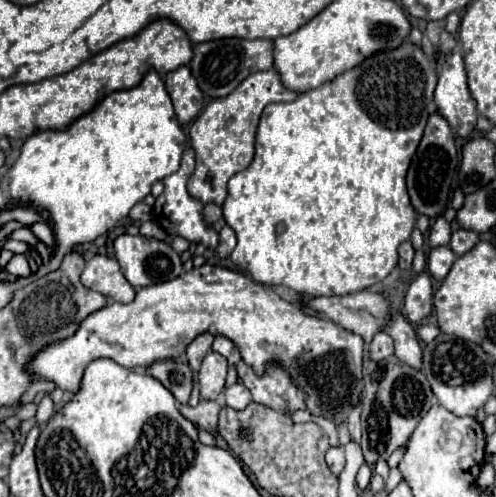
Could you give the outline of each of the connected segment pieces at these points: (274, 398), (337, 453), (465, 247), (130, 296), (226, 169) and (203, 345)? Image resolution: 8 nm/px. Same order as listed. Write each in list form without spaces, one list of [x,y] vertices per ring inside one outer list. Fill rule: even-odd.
[[[244,362],[236,364],[236,370],[242,384],[252,392],[254,402],[282,412],[304,408],[304,394],[288,380],[288,374],[280,366],[270,364],[264,376],[256,376]]]
[[[330,446],[330,450],[326,452],[326,464],[338,476],[344,470],[344,448],[342,446]]]
[[[458,228],[456,232],[452,232],[452,240],[450,240],[450,248],[462,256],[464,252],[468,252],[470,248],[474,248],[476,244],[480,242],[478,234],[472,232],[472,230],[464,230],[464,228]]]
[[[94,256],[86,264],[82,272],[82,284],[94,292],[104,294],[106,298],[112,298],[114,302],[132,302],[136,294],[134,286],[120,272],[116,260],[108,256]]]
[[[272,68],[266,72],[252,72],[234,92],[224,98],[214,98],[190,126],[190,144],[196,152],[196,170],[188,178],[188,192],[194,198],[222,204],[228,196],[228,180],[250,166],[254,158],[256,128],[262,110],[272,102],[292,102],[298,92],[288,90],[280,82],[280,74]]]
[[[204,332],[204,334],[196,336],[196,338],[190,342],[190,346],[188,346],[186,354],[188,354],[188,360],[190,360],[190,368],[192,368],[194,372],[198,372],[198,370],[200,370],[202,358],[210,352],[212,340],[214,340],[214,336],[212,336],[212,334],[208,334],[208,332]]]

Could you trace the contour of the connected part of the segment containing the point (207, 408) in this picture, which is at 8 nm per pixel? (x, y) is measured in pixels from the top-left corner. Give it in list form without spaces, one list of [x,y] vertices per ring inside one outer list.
[[[200,400],[198,406],[180,406],[180,412],[184,418],[188,418],[192,424],[204,428],[206,432],[216,432],[218,428],[218,412],[220,404],[216,400]]]

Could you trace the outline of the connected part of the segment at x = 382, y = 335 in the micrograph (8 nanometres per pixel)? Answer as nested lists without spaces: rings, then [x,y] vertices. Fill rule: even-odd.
[[[378,332],[372,338],[372,342],[368,344],[366,354],[368,354],[370,360],[376,360],[376,362],[378,360],[386,360],[388,356],[394,354],[394,342],[392,342],[392,338],[386,332]]]

